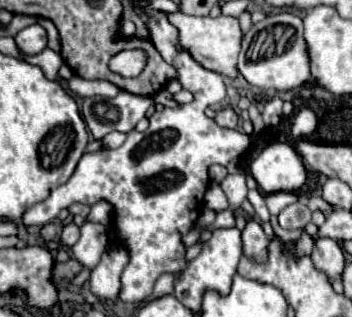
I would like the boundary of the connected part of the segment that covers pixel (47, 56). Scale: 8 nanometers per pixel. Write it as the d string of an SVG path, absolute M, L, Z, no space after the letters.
M45 49L45 51L39 53L39 55L31 55L31 57L27 57L27 61L29 61L31 65L41 67L43 73L45 73L45 77L47 77L47 79L53 79L53 81L57 81L59 67L63 65L61 55L55 53L55 51L51 51L51 49Z

